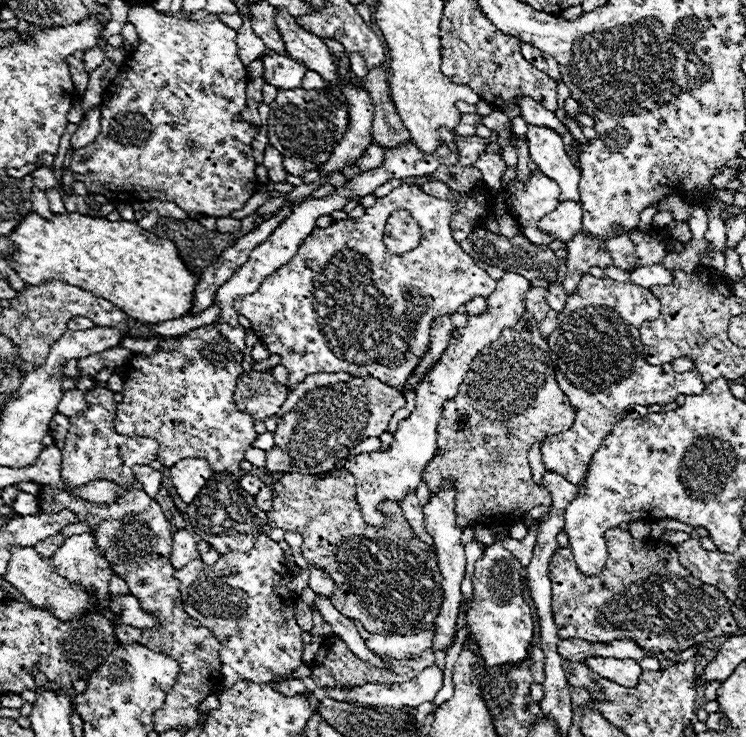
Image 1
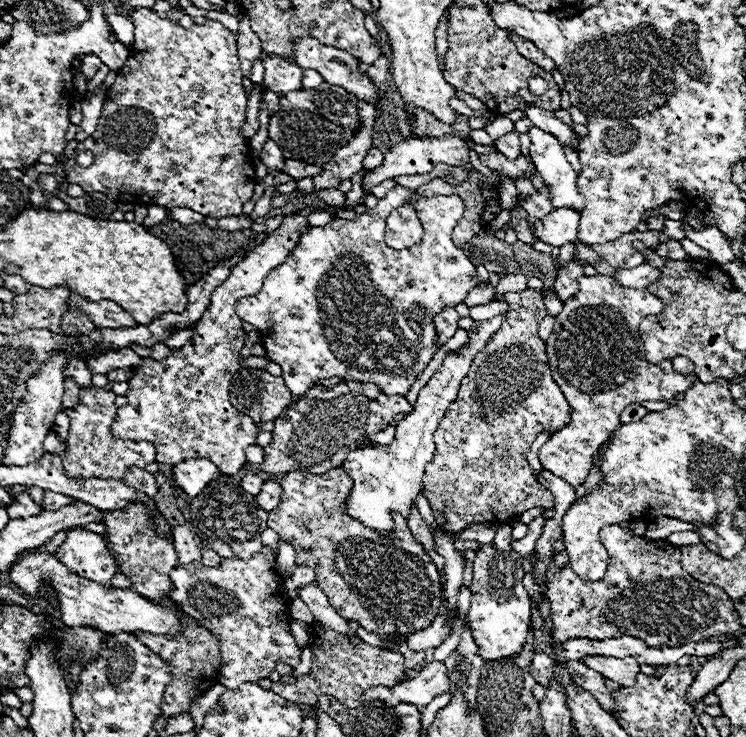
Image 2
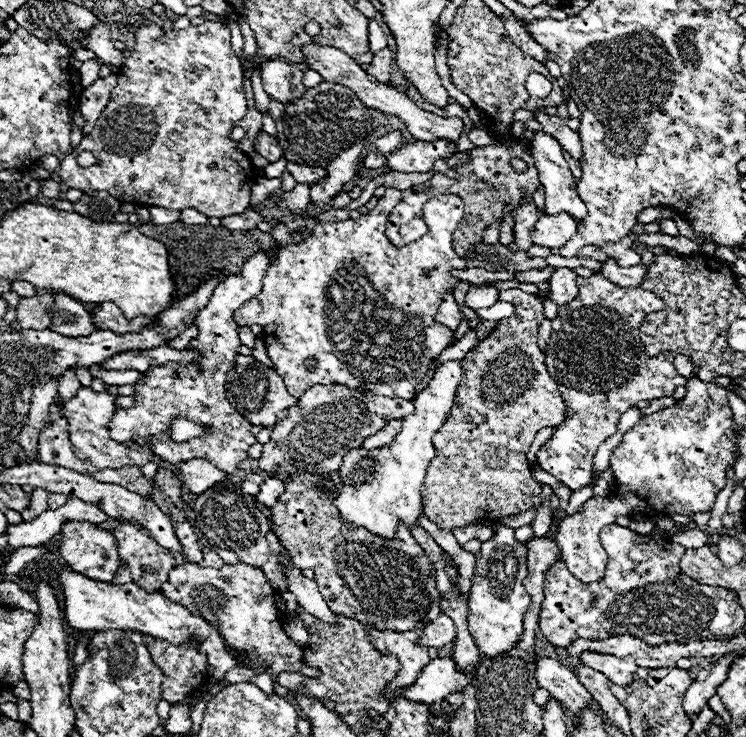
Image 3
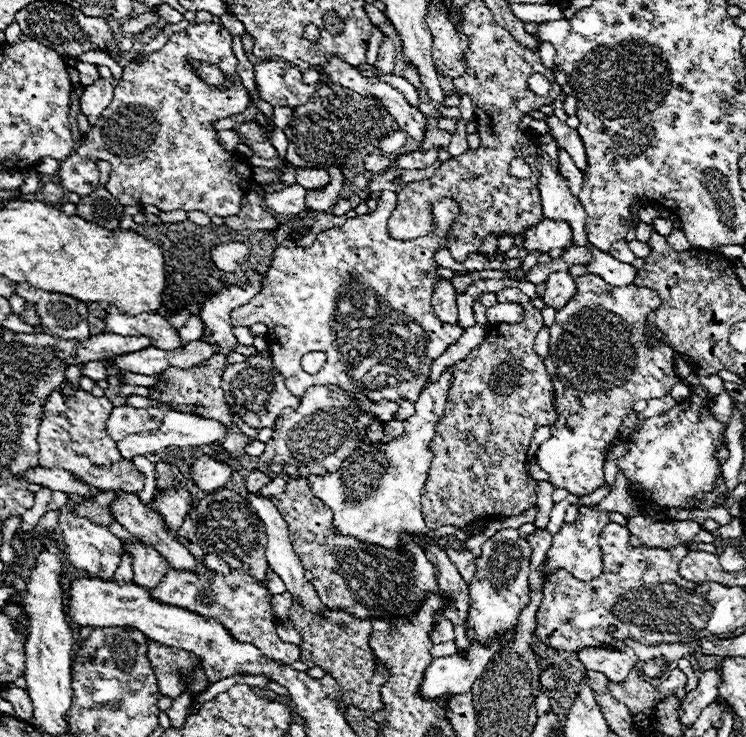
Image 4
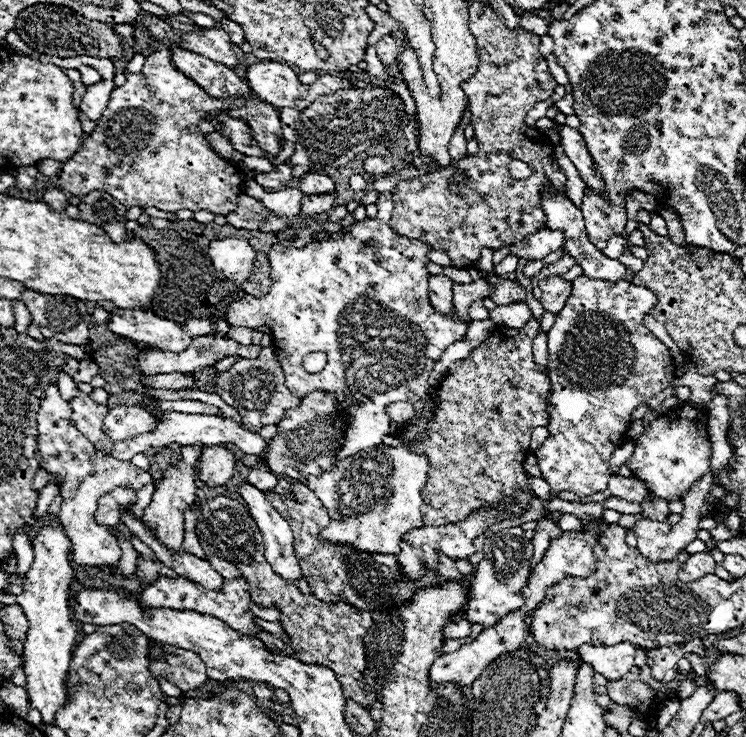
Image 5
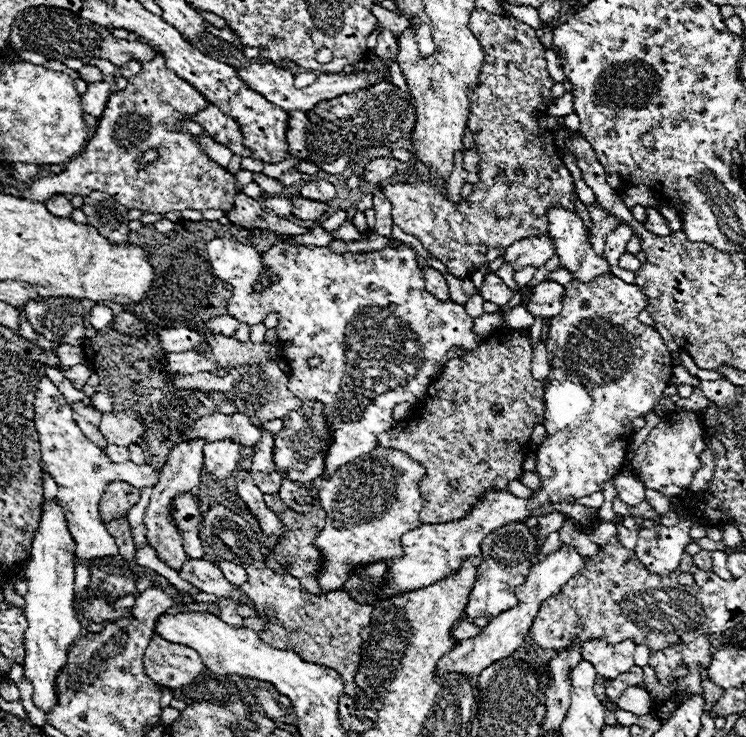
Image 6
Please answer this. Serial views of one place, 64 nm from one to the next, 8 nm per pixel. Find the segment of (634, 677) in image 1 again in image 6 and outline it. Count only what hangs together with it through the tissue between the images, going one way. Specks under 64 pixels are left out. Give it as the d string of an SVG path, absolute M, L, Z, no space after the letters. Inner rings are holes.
M590 640L582 644L582 658L588 660L600 676L614 680L634 666L634 648L630 640L620 644L608 644L604 640Z

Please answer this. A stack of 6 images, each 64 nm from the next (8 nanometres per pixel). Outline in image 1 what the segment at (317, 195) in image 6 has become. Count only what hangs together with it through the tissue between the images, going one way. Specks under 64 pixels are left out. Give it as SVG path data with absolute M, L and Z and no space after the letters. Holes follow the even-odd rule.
M284 156L284 158L282 158L282 164L284 164L286 172L292 174L292 176L304 176L308 170L316 168L316 164L308 162L308 160L304 160L304 158L296 158L296 156Z

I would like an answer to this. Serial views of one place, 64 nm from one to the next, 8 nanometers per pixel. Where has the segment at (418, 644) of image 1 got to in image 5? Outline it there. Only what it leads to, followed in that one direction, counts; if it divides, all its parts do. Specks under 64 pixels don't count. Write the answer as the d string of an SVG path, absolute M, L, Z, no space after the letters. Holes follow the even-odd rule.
M462 620L460 624L446 622L446 626L444 626L444 630L442 630L442 636L444 636L446 640L450 640L450 638L454 638L454 640L466 638L468 634L470 634L470 624L468 624L466 620Z

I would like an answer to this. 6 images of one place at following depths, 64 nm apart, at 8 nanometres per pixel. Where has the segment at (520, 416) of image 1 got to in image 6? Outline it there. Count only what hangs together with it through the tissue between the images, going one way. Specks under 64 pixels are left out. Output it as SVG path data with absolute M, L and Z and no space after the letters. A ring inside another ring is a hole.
M488 274L488 276L484 278L482 288L480 288L480 296L482 296L484 300L488 300L488 302L498 304L498 306L508 304L514 294L516 294L516 292L510 290L496 274ZM514 330L514 334L494 332L472 354L462 360L454 358L444 372L428 386L420 404L420 414L398 422L390 432L380 436L380 446L408 452L426 466L420 492L432 508L422 508L422 524L444 524L462 520L490 490L508 492L510 480L520 480L522 462L530 452L530 434L534 426L544 422L544 380L536 380L530 372L532 342L530 330Z

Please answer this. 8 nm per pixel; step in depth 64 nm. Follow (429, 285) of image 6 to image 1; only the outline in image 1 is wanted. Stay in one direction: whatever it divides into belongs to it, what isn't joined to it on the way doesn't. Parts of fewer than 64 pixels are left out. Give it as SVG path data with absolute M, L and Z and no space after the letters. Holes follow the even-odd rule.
M440 316L440 318L436 318L436 320L432 322L432 330L430 330L430 350L422 356L420 364L416 366L416 370L410 374L408 382L404 384L404 388L402 388L404 394L406 394L408 390L412 390L412 388L420 382L420 378L432 368L432 364L436 364L436 362L440 360L444 348L446 348L448 342L450 342L452 328L454 328L454 324L452 324L450 316Z

